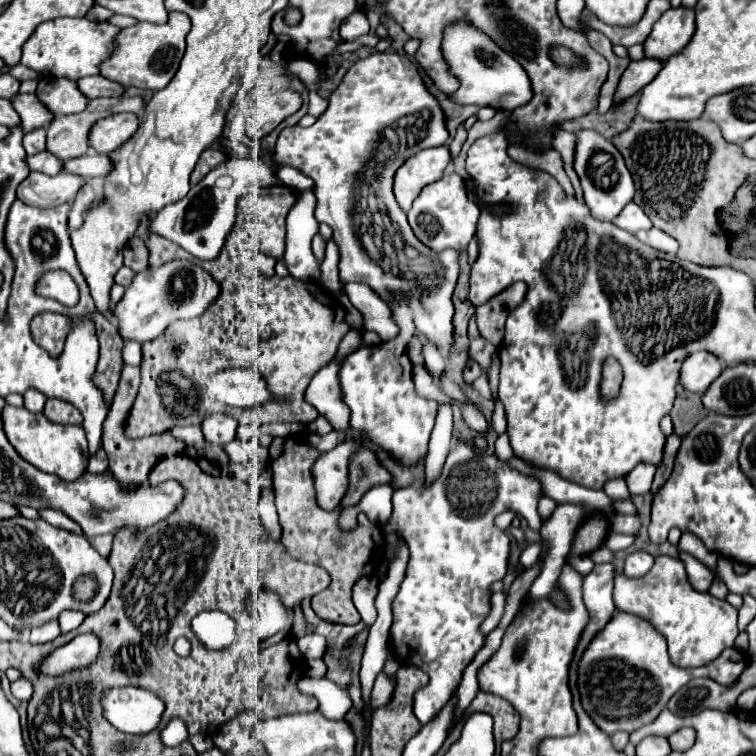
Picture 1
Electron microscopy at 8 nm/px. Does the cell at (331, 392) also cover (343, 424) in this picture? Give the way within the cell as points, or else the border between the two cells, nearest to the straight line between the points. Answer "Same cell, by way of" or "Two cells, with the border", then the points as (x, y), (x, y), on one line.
Same cell, by way of (333, 408)

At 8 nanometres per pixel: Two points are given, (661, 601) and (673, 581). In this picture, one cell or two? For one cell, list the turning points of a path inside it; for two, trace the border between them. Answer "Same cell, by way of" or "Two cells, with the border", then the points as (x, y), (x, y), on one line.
Same cell, by way of (669, 591)

